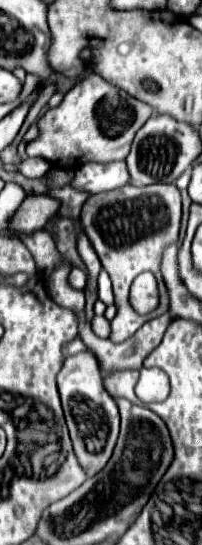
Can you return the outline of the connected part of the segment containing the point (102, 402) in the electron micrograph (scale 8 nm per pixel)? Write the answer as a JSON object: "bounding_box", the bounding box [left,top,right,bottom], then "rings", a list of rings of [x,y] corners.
{"bounding_box":[58,349,120,477],"rings":[[[86,349],[64,361],[58,373],[58,391],[60,391],[66,423],[70,429],[70,437],[74,443],[74,453],[80,465],[86,469],[86,475],[92,477],[108,463],[112,449],[116,445],[118,427],[120,427],[116,401],[106,393],[102,385],[100,365],[92,351]]]}

